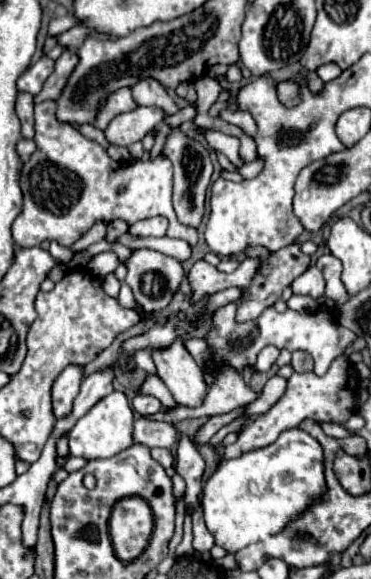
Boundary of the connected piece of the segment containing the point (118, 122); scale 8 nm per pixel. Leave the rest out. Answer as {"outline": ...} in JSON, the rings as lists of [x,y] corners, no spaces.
{"outline":[[[137,107],[135,111],[117,115],[105,129],[105,137],[115,145],[131,145],[141,141],[149,129],[163,121],[163,117],[159,107]]]}

